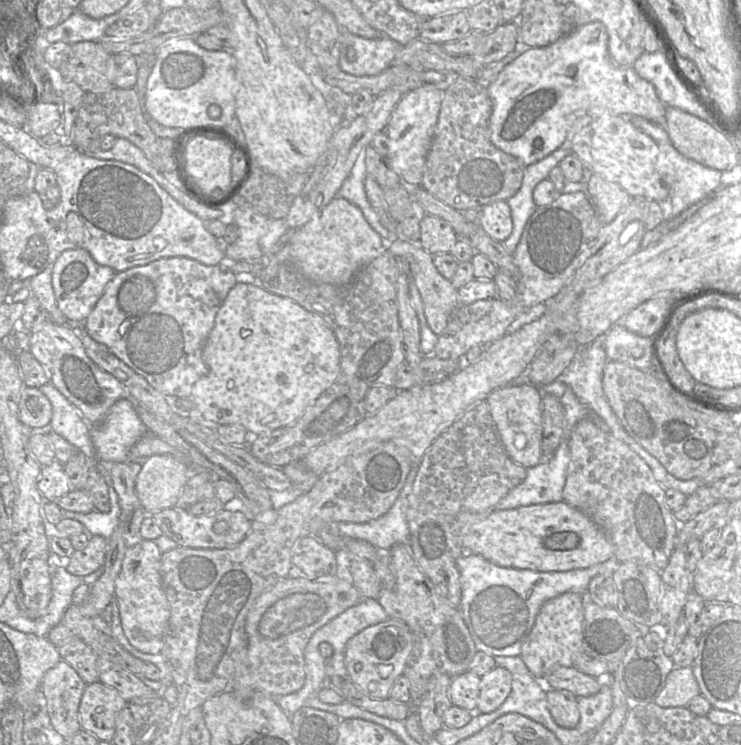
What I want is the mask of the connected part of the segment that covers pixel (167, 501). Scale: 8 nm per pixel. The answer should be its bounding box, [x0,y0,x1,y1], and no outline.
[135,454,189,513]

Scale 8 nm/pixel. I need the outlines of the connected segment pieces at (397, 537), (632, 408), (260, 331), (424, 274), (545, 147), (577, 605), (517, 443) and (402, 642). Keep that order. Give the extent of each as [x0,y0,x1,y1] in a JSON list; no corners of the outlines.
[[338,465,419,552],[602,360,717,480],[192,283,341,436],[412,248,458,334],[486,21,666,166],[520,592,583,682],[485,383,543,468],[345,618,412,699]]

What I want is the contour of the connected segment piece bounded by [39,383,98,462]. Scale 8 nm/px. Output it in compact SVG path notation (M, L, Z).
M51 383L41 386L39 390L52 404L50 431L57 433L98 462L90 435L91 425L83 418L80 410Z

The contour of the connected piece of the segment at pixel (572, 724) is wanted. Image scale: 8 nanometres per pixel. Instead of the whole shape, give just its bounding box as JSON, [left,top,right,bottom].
[548,689,580,729]

